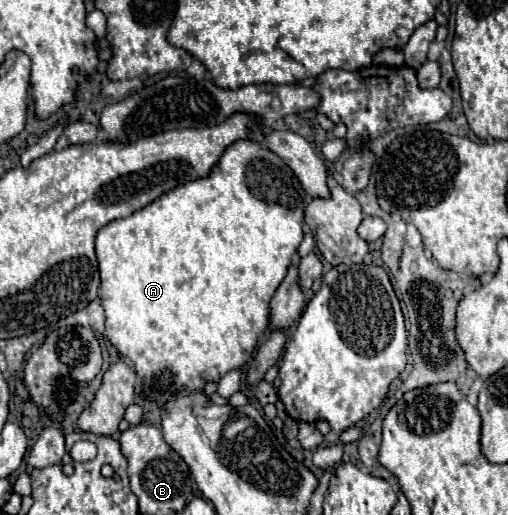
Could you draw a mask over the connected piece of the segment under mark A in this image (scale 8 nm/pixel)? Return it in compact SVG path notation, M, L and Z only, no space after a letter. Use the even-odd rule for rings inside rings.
M238 140L234 142L220 158L218 166L212 170L208 178L200 178L188 184L182 184L166 194L162 194L158 200L154 200L150 206L134 212L128 218L114 220L106 224L96 238L96 256L100 266L100 300L106 314L106 338L110 340L112 348L118 356L122 356L132 370L136 370L136 376L142 380L144 390L140 396L144 402L150 402L158 408L162 408L174 394L192 394L196 390L202 390L208 382L220 382L224 374L230 370L242 368L246 362L250 362L258 340L268 332L270 326L270 300L280 282L286 276L286 270L292 262L292 256L296 254L296 248L300 246L304 232L304 210L308 204L308 196L304 194L298 178L294 172L286 166L282 158L272 154L268 148L260 146L252 140Z

